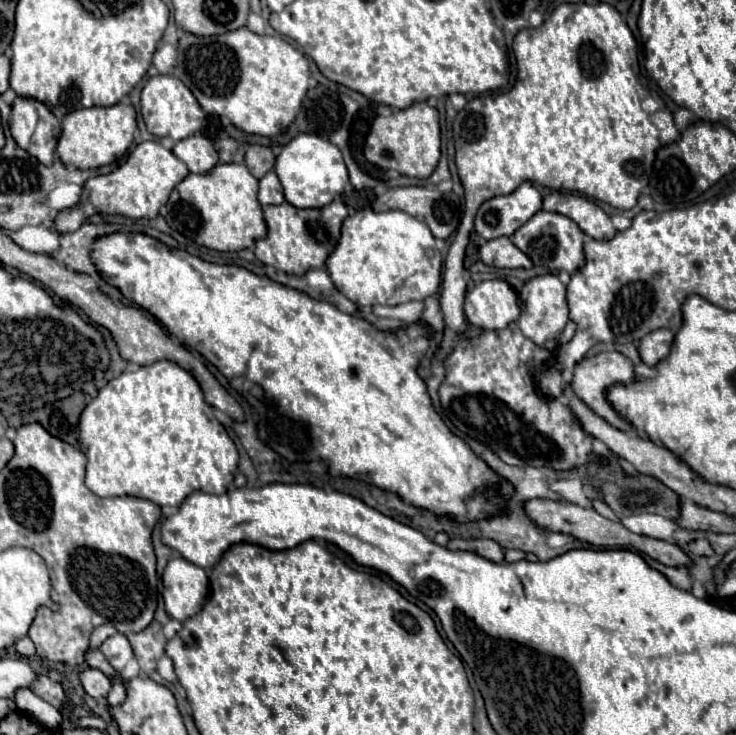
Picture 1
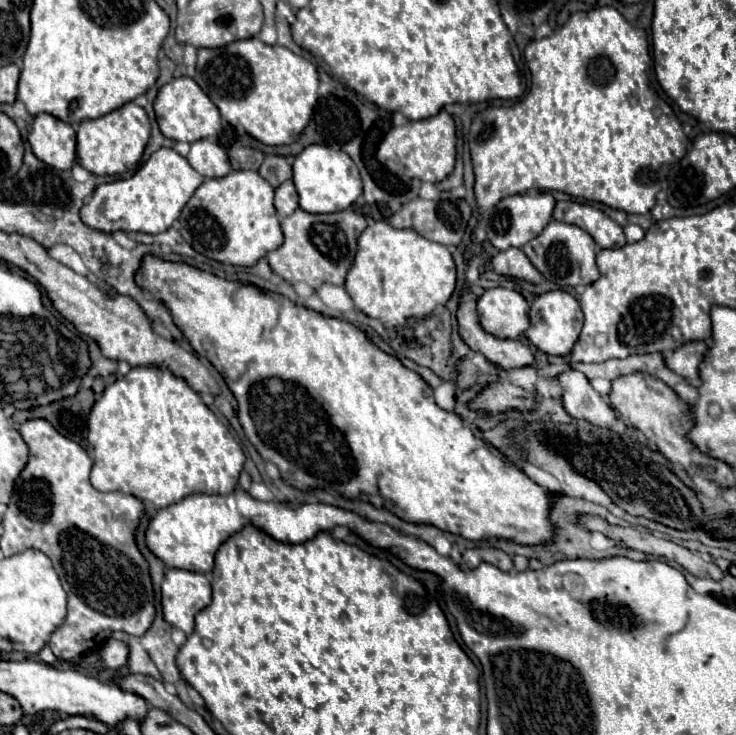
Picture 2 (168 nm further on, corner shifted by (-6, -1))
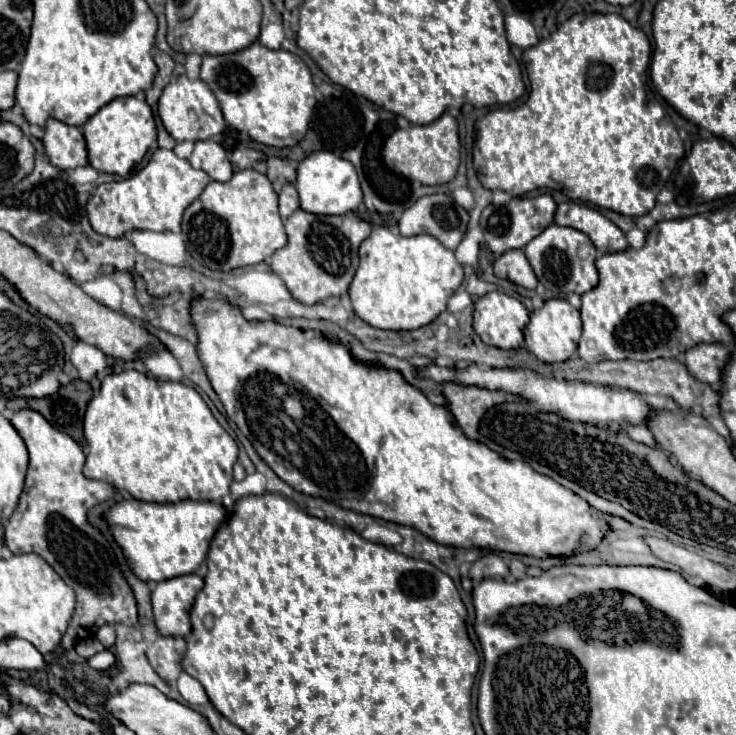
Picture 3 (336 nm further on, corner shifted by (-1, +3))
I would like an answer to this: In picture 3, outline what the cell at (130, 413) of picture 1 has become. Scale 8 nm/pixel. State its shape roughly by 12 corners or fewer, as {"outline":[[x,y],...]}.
{"outline":[[123,370],[83,418],[83,474],[221,502],[239,448],[183,382]]}

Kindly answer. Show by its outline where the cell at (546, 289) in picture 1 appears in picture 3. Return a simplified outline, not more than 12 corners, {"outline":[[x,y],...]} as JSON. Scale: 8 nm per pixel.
{"outline":[[565,298],[531,312],[525,346],[543,362],[577,350],[581,318]]}

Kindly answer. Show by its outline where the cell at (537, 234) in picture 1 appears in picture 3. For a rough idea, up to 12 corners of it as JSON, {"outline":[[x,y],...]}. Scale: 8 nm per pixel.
{"outline":[[549,224],[523,248],[555,294],[597,286],[587,234]]}

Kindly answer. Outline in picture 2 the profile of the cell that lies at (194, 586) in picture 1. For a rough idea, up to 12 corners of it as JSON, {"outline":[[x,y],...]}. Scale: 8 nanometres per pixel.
{"outline":[[166,570],[164,620],[194,632],[194,616],[212,600],[204,574]]}

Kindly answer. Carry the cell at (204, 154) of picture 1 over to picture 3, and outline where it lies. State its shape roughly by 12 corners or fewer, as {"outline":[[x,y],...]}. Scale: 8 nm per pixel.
{"outline":[[213,140],[195,142],[193,168],[213,180],[233,174],[225,148]]}

